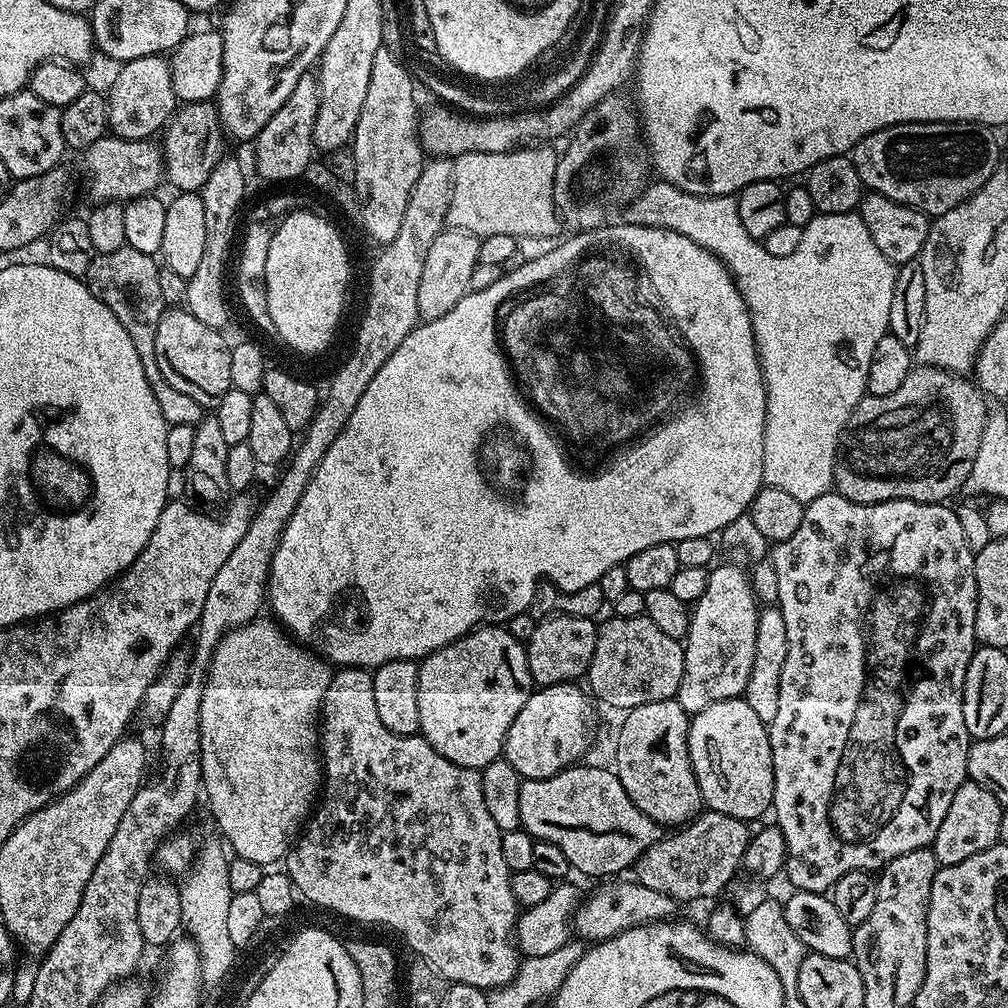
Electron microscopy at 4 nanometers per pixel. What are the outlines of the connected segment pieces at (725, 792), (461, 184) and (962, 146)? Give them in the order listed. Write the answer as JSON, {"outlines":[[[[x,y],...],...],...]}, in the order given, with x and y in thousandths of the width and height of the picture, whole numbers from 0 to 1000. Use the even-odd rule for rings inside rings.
{"outlines":[[[[733,690],[704,696],[683,716],[685,756],[694,781],[694,793],[707,806],[747,815],[765,803],[768,792],[768,752],[764,748],[762,719],[748,708],[744,696]]],[[[533,145],[530,147],[513,147],[511,151],[495,151],[494,153],[482,153],[481,151],[467,151],[461,155],[451,156],[450,159],[450,182],[448,184],[448,195],[444,201],[443,225],[452,226],[456,230],[465,230],[474,235],[489,234],[490,232],[506,232],[513,236],[519,234],[547,234],[552,231],[552,192],[554,186],[550,183],[550,173],[552,172],[553,152],[547,151],[547,146]]],[[[888,123],[851,141],[843,154],[861,190],[870,190],[892,202],[909,206],[922,216],[946,208],[958,200],[993,166],[992,143],[979,123]]]]}

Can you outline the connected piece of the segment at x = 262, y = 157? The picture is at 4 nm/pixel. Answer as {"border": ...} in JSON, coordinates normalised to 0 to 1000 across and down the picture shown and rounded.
{"border":[[[303,73],[296,81],[292,93],[280,101],[280,109],[260,125],[254,135],[254,167],[262,179],[295,179],[300,176],[306,162],[312,159],[310,142],[310,126],[315,113],[315,93],[313,92],[313,76]]]}

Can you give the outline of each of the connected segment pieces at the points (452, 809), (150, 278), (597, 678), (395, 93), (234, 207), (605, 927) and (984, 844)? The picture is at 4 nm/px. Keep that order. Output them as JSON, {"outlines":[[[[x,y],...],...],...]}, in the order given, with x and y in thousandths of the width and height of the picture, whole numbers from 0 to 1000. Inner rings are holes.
{"outlines":[[[[337,663],[330,666],[327,681],[323,681],[316,723],[319,789],[312,809],[305,814],[304,820],[289,838],[284,850],[284,864],[295,886],[325,905],[334,905],[337,911],[348,907],[360,910],[361,913],[381,913],[393,918],[393,921],[397,921],[397,924],[405,929],[405,933],[416,940],[415,947],[424,949],[425,955],[429,956],[441,973],[474,978],[481,982],[497,980],[498,977],[504,976],[516,960],[518,951],[510,932],[514,898],[510,883],[506,883],[509,866],[498,852],[496,820],[492,818],[490,812],[486,812],[486,804],[482,804],[482,792],[478,792],[476,766],[471,762],[454,760],[446,756],[446,752],[438,752],[438,748],[435,748],[435,744],[431,744],[431,740],[427,740],[427,736],[423,736],[416,728],[396,730],[383,724],[383,720],[379,720],[379,712],[375,712],[375,703],[371,700],[371,677],[369,667],[364,663]]],[[[129,245],[113,248],[113,252],[96,252],[85,268],[82,277],[91,289],[109,308],[113,315],[121,319],[125,331],[129,331],[129,339],[133,339],[133,347],[137,347],[137,355],[141,355],[141,367],[145,367],[145,379],[149,379],[149,387],[153,387],[153,395],[157,395],[157,407],[161,407],[161,415],[166,421],[173,423],[195,422],[204,412],[204,406],[192,395],[173,387],[161,375],[161,367],[157,367],[157,355],[153,351],[153,335],[157,332],[157,319],[165,308],[161,296],[161,283],[157,281],[160,263],[155,254],[141,252],[141,248]]],[[[604,610],[602,614],[592,622],[589,653],[585,653],[581,668],[586,689],[616,704],[668,693],[679,668],[678,638],[653,625],[641,610],[633,613]]],[[[380,46],[374,50],[371,66],[367,68],[363,101],[359,101],[359,113],[347,140],[347,158],[353,162],[351,190],[355,195],[355,213],[361,217],[366,236],[374,238],[377,244],[395,236],[399,212],[403,212],[403,200],[407,200],[407,188],[411,188],[411,181],[415,181],[415,173],[419,173],[423,162],[415,134],[411,76],[400,65]]],[[[219,157],[216,165],[208,169],[208,177],[204,177],[196,191],[200,196],[200,213],[204,216],[204,245],[200,247],[196,268],[192,268],[192,272],[187,275],[183,297],[187,310],[192,312],[196,319],[216,326],[221,326],[226,317],[226,294],[222,291],[222,273],[225,270],[227,273],[228,270],[228,255],[236,238],[234,213],[237,212],[238,201],[242,198],[242,167],[236,160],[226,158]]],[[[615,871],[610,875],[599,875],[596,881],[582,886],[581,892],[571,903],[569,921],[574,932],[579,935],[603,933],[623,921],[632,921],[638,917],[654,917],[668,912],[673,901],[672,894],[661,887],[653,887],[653,883],[645,883],[645,879],[632,877],[630,872]],[[623,872],[623,873],[619,873]],[[615,873],[615,874],[614,874]],[[611,876],[612,877],[607,877]]],[[[957,774],[946,787],[946,793],[942,796],[942,804],[938,804],[938,812],[935,812],[935,819],[931,819],[931,827],[923,838],[925,846],[929,849],[930,858],[958,855],[962,847],[970,847],[974,843],[985,841],[992,832],[996,805],[990,792],[986,792],[982,784],[970,780],[970,776]]]]}

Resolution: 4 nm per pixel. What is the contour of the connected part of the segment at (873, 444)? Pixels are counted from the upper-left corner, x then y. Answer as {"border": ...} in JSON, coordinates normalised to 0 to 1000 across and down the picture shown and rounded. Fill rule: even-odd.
{"border":[[[906,364],[905,369],[887,387],[878,393],[858,392],[833,434],[833,446],[829,453],[828,487],[834,492],[856,500],[870,500],[884,496],[906,496],[916,500],[932,500],[939,492],[955,485],[964,468],[966,454],[970,454],[970,442],[974,429],[980,422],[982,404],[976,398],[972,385],[960,378],[956,371],[939,369],[938,365]]]}

